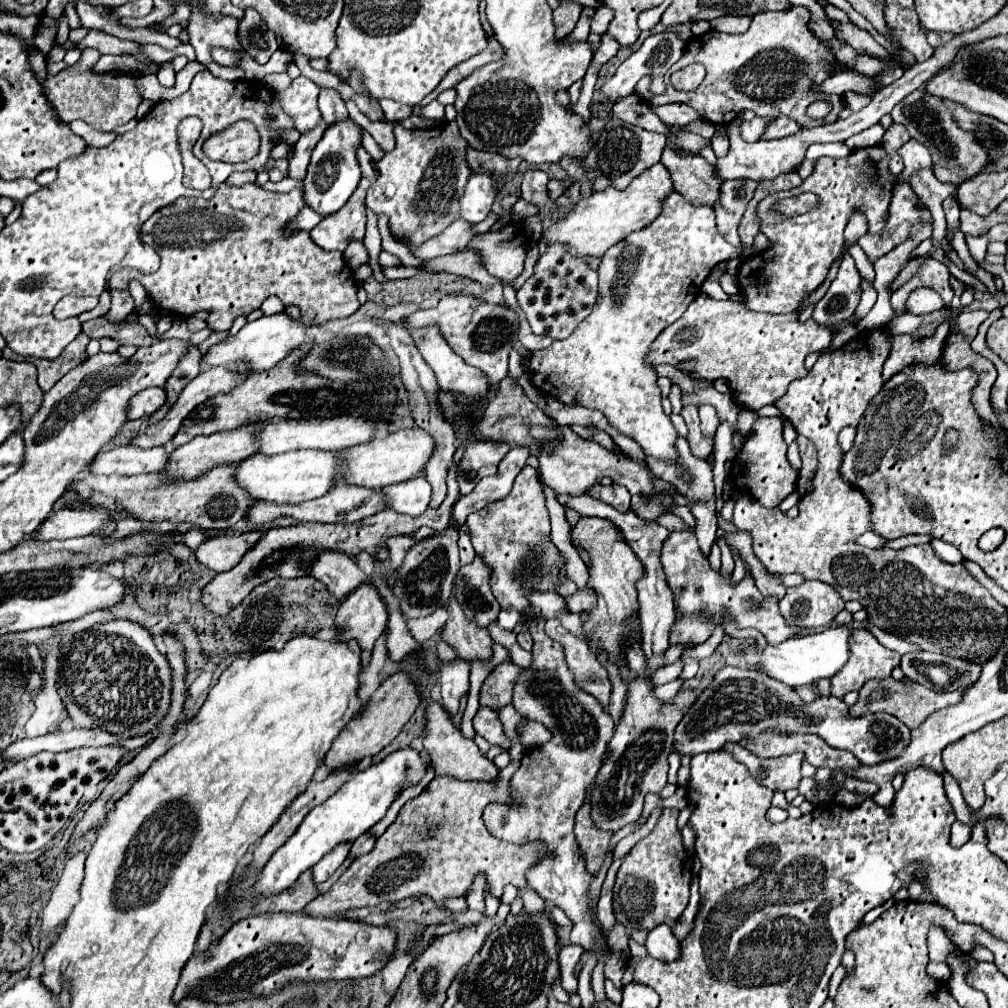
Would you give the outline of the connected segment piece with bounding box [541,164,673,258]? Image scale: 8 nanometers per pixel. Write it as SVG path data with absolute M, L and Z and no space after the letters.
M653 164L643 174L633 178L633 182L623 190L617 190L613 184L609 184L605 190L597 190L589 198L577 202L561 220L557 220L543 232L541 242L545 242L547 246L555 242L563 244L565 250L575 258L601 258L605 250L623 240L629 232L641 230L645 224L651 224L657 218L661 200L669 192L673 192L673 184L669 180L669 174L665 172L665 166Z

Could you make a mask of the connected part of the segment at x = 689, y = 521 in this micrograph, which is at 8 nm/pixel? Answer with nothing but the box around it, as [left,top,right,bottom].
[671,505,695,528]

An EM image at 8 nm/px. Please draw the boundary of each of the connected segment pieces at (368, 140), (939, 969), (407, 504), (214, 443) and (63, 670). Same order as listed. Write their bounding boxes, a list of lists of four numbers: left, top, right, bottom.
[[361,130,385,162],[927,962,949,982],[381,476,431,516],[165,424,257,480],[59,620,171,738]]

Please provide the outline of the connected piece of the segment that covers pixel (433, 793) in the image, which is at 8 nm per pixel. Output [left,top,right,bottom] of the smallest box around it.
[307,748,541,916]

